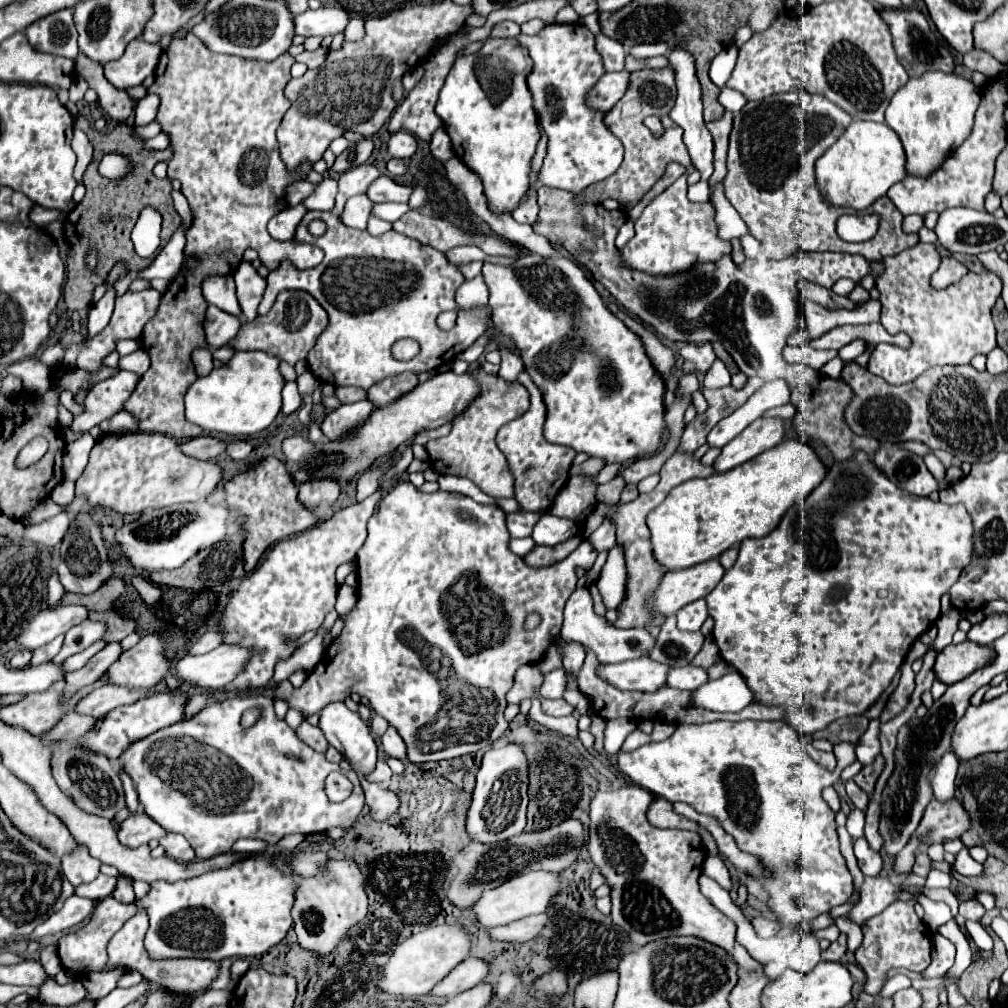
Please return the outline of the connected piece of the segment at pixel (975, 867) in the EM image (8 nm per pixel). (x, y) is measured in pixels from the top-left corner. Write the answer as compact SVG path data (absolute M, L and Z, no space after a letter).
M964 848L964 850L956 856L954 870L960 872L962 876L978 876L978 874L982 874L982 864L974 862L972 856L968 854L968 848Z

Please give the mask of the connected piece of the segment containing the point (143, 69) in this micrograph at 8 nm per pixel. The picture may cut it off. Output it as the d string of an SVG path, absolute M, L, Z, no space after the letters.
M142 38L132 40L126 46L122 58L104 64L104 74L108 82L118 90L128 90L144 82L148 72L156 70L156 64L162 56L160 44L148 44Z

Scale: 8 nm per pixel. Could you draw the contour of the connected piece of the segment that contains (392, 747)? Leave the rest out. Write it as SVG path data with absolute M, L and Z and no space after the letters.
M388 728L386 734L382 736L382 744L384 744L384 750L388 756L392 758L398 758L398 760L406 760L406 744L404 740L398 736L398 730L396 728Z

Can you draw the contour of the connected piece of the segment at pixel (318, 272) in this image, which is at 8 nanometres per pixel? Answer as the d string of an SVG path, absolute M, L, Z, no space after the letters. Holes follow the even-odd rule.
M362 164L354 170L346 170L340 176L334 210L332 212L308 212L302 218L300 226L296 228L296 236L294 236L294 240L298 240L298 242L310 242L310 244L316 244L318 248L322 248L324 250L322 264L318 264L316 268L308 268L308 270L296 270L290 262L282 262L280 268L276 268L274 272L268 274L268 278L266 278L268 288L266 288L262 302L260 302L260 308L258 308L258 314L266 314L270 310L270 306L274 304L274 298L282 290L300 288L300 290L310 292L330 316L328 328L322 332L316 346L308 354L310 372L314 376L318 376L322 382L336 384L336 386L358 386L364 390L368 390L370 386L374 386L376 382L384 380L384 378L398 376L406 370L414 372L414 374L438 370L440 366L450 364L460 352L464 352L476 338L480 338L486 332L486 320L480 320L476 316L478 312L458 312L458 320L456 320L456 326L452 330L444 332L438 328L438 324L436 324L438 314L444 310L454 310L454 292L458 290L458 284L464 282L462 272L458 272L458 268L452 262L448 262L444 252L438 252L430 246L420 244L414 238L408 238L408 236L392 232L392 230L374 238L366 230L354 230L354 228L348 228L342 224L340 212L342 212L348 196L364 194L368 190L368 186L378 176L380 176L380 172L372 164ZM312 220L326 222L326 232L322 236L314 236L308 232L308 224ZM400 338L418 340L420 342L420 354L408 362L394 360L390 354L390 346Z

